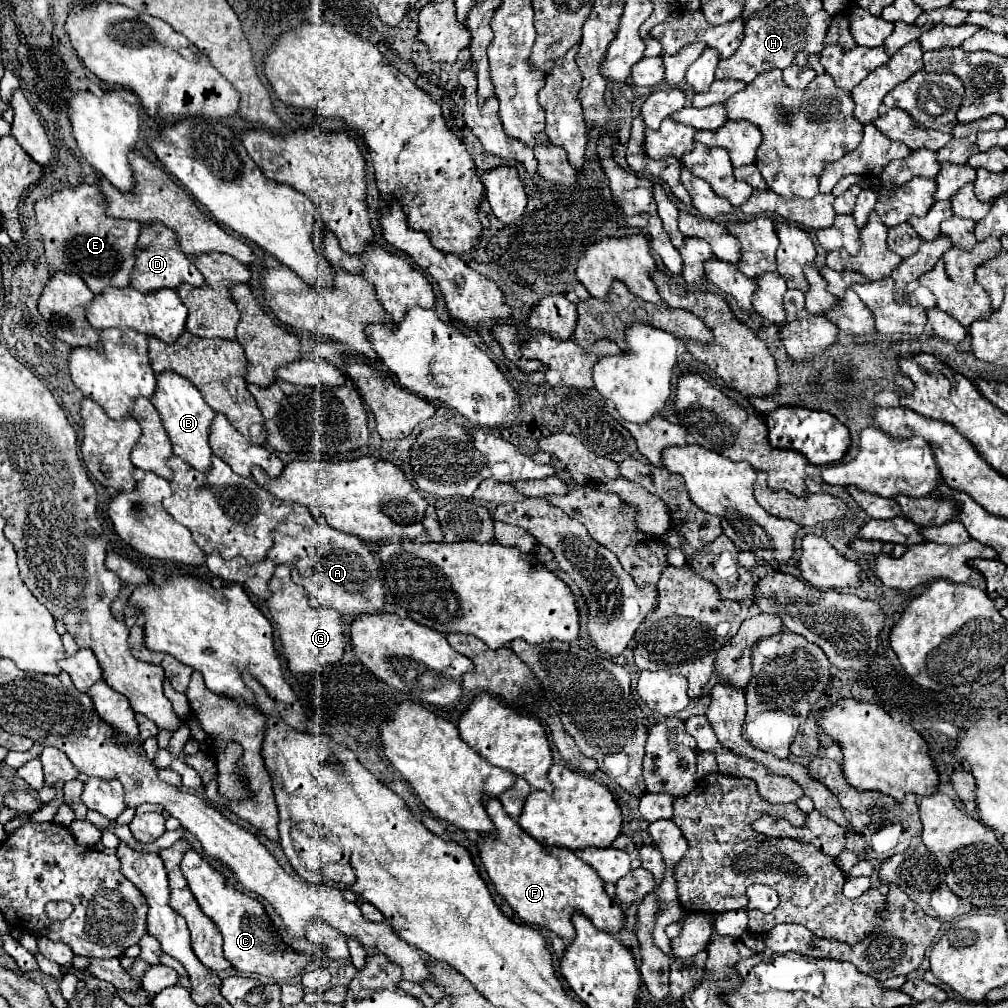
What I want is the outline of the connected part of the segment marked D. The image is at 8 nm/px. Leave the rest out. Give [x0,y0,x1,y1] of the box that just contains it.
[131,223,203,293]

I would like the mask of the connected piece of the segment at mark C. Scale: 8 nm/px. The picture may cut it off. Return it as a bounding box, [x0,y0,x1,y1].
[181,849,313,979]

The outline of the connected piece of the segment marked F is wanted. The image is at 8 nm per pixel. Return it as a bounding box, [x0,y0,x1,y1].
[477,797,623,941]

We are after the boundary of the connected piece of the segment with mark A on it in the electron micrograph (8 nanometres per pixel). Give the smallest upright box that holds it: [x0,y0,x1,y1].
[269,503,385,615]

